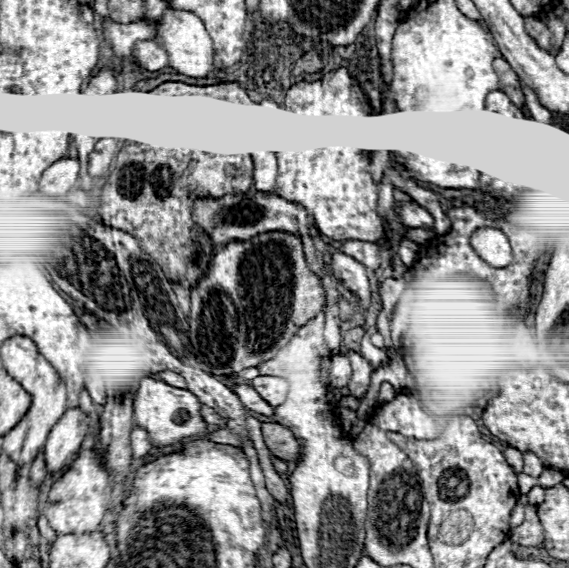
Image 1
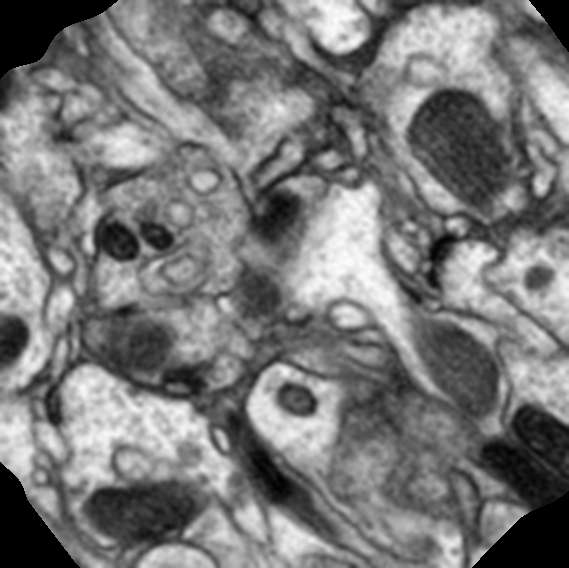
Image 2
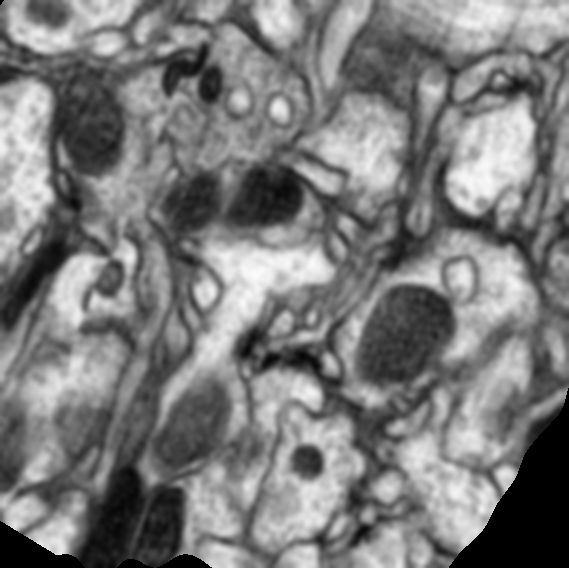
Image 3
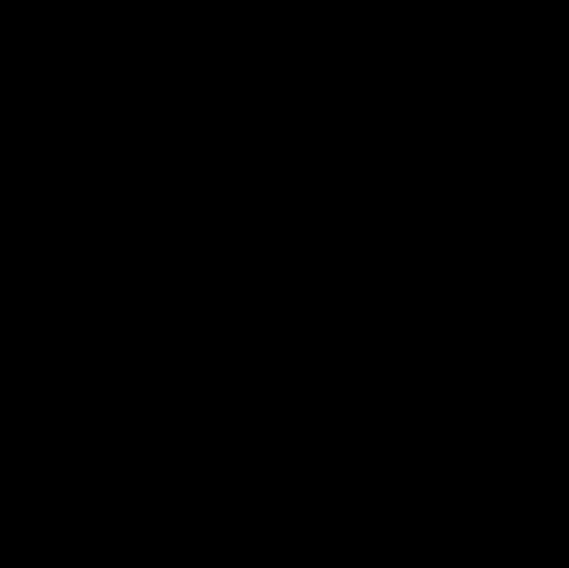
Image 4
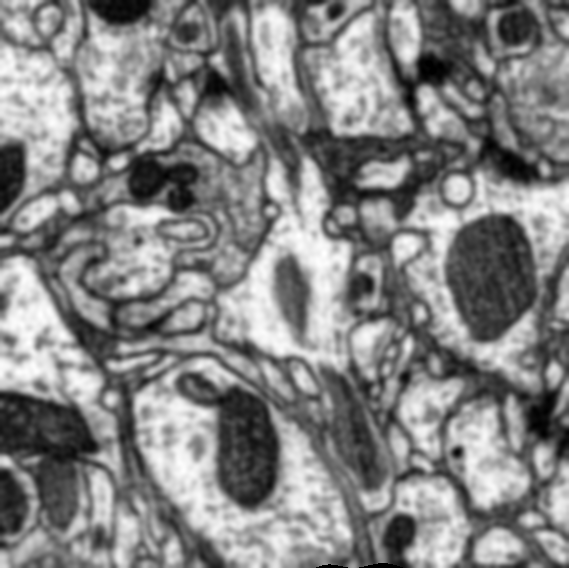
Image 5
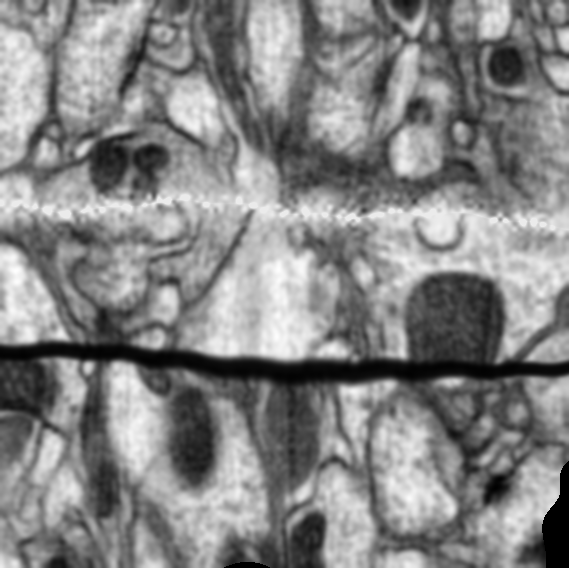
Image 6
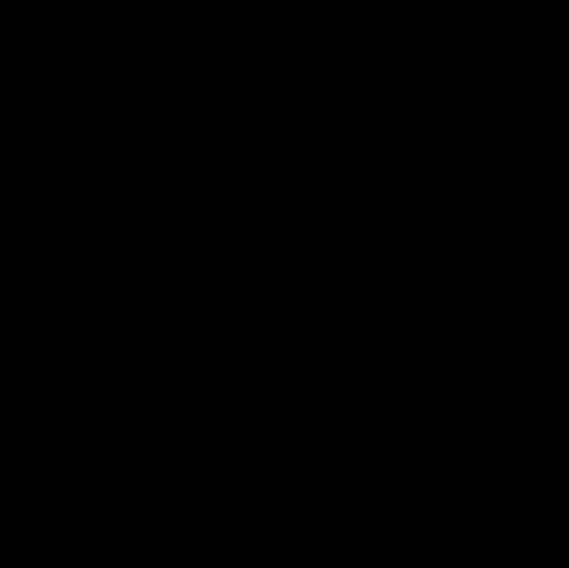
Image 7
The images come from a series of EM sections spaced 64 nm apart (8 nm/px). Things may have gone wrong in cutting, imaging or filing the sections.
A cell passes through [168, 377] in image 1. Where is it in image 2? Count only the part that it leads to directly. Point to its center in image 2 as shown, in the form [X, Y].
[226, 371]

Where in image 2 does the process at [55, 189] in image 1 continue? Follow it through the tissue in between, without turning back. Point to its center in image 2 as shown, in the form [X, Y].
[60, 306]

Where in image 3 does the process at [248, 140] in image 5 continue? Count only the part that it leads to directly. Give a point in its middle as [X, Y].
[275, 10]

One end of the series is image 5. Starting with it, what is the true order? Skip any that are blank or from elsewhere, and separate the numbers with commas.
5, 6, 2, 3, 1

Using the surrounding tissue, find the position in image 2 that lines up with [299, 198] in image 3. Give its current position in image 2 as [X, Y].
[292, 192]

